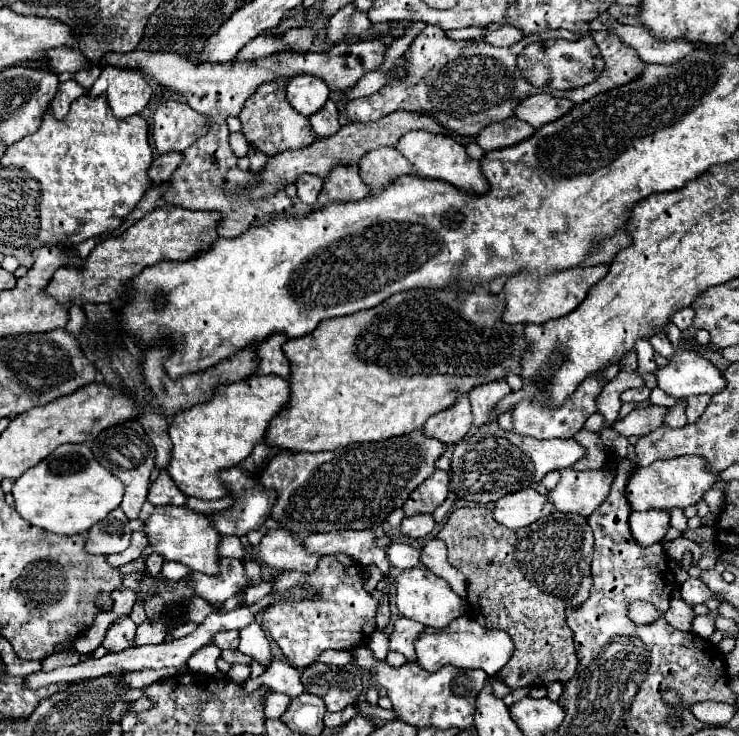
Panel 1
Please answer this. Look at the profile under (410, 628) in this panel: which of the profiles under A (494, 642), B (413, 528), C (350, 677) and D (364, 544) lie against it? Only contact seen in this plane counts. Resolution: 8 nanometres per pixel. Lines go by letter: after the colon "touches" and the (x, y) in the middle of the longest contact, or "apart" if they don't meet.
A: touches (418, 636)
B: apart
C: apart
D: apart

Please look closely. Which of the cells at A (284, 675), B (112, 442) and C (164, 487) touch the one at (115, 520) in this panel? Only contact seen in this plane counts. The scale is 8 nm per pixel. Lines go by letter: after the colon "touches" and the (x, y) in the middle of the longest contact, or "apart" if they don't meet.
A: apart
B: touches (124, 513)
C: apart

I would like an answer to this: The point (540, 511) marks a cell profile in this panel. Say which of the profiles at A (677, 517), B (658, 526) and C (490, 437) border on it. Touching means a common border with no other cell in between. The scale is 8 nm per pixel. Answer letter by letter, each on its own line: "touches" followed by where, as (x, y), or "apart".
A: apart
B: apart
C: touches (512, 492)

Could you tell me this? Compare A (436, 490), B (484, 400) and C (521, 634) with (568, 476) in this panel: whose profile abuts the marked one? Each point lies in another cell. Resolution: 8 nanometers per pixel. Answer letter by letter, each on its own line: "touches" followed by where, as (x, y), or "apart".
A: apart
B: apart
C: touches (572, 512)

